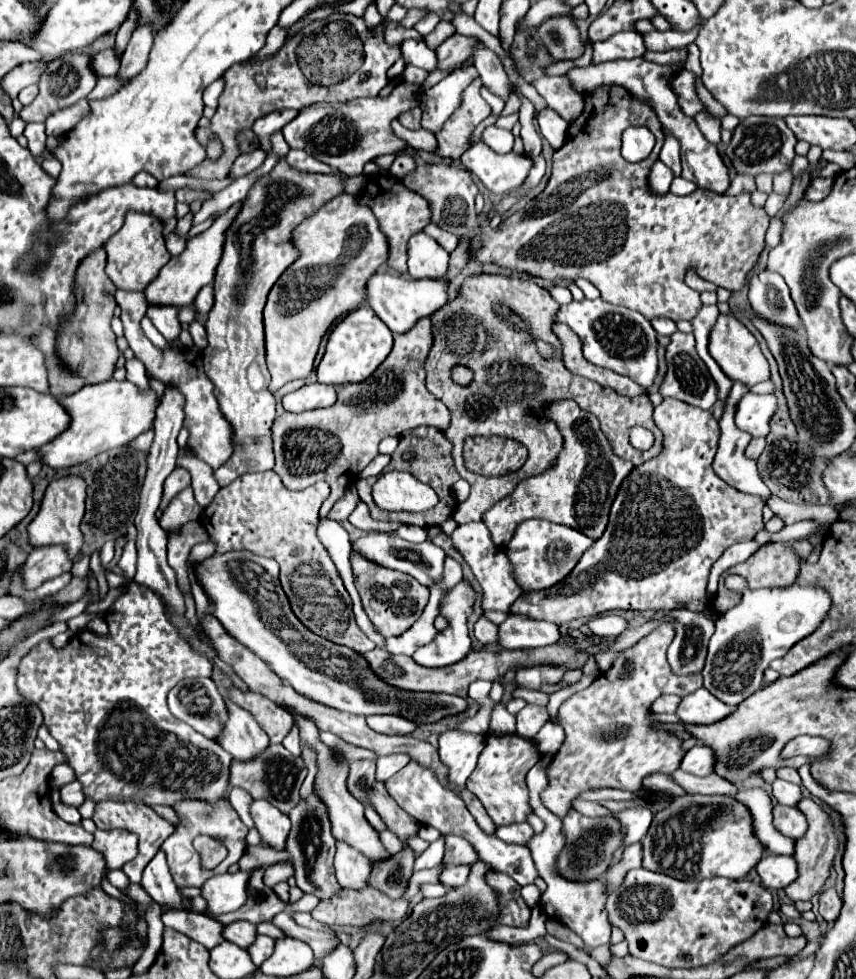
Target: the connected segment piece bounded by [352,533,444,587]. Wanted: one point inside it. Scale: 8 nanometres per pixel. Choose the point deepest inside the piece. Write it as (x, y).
(424, 561)

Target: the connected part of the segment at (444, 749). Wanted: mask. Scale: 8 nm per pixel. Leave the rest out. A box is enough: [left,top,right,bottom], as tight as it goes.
[440,729,484,785]

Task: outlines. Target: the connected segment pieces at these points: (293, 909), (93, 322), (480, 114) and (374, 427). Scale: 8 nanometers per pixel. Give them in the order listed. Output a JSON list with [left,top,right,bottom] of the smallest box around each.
[[288,895,319,913],[58,249,120,383],[436,81,490,159],[274,317,450,517]]

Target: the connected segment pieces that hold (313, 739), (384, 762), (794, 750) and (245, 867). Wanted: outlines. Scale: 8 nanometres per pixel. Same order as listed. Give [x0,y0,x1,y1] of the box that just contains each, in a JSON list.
[[290,711,386,861],[376,755,410,781],[782,735,828,759],[238,847,292,871]]

